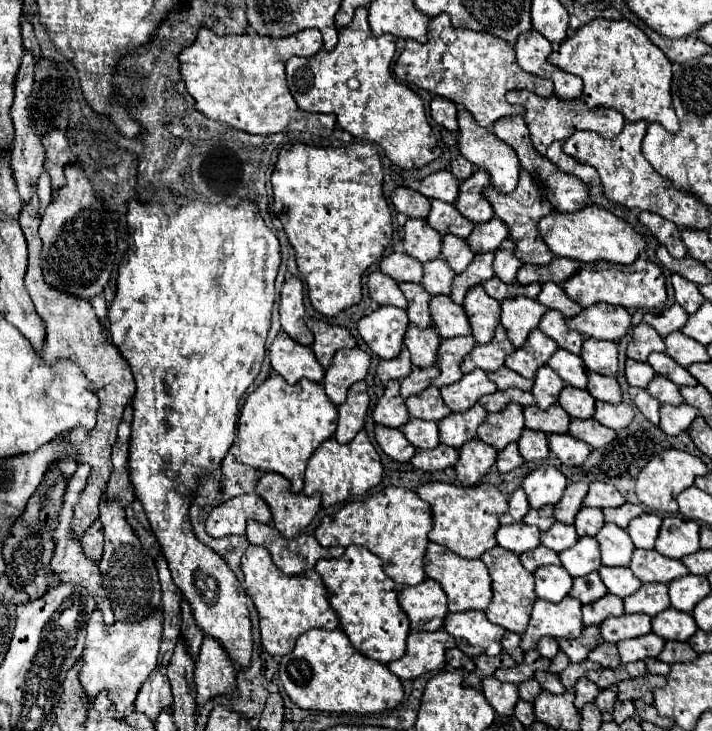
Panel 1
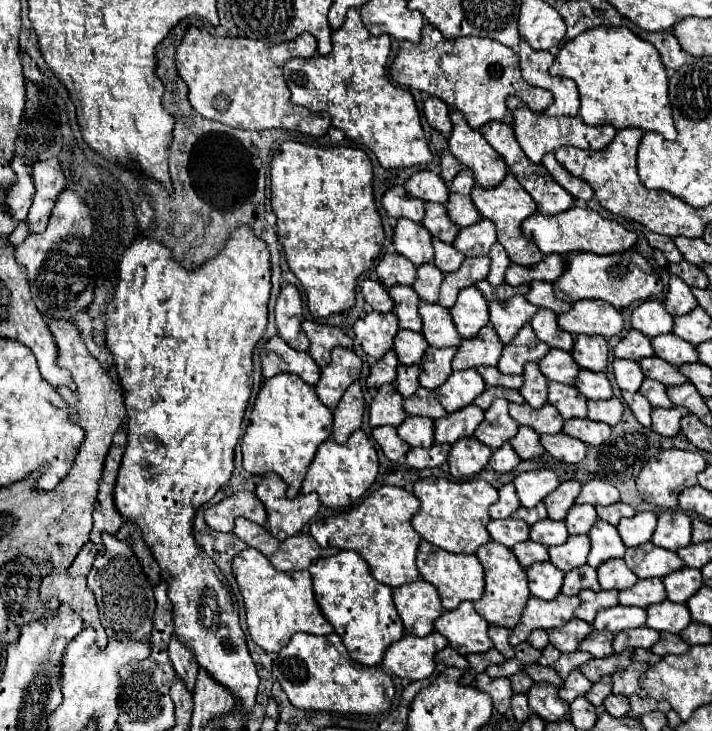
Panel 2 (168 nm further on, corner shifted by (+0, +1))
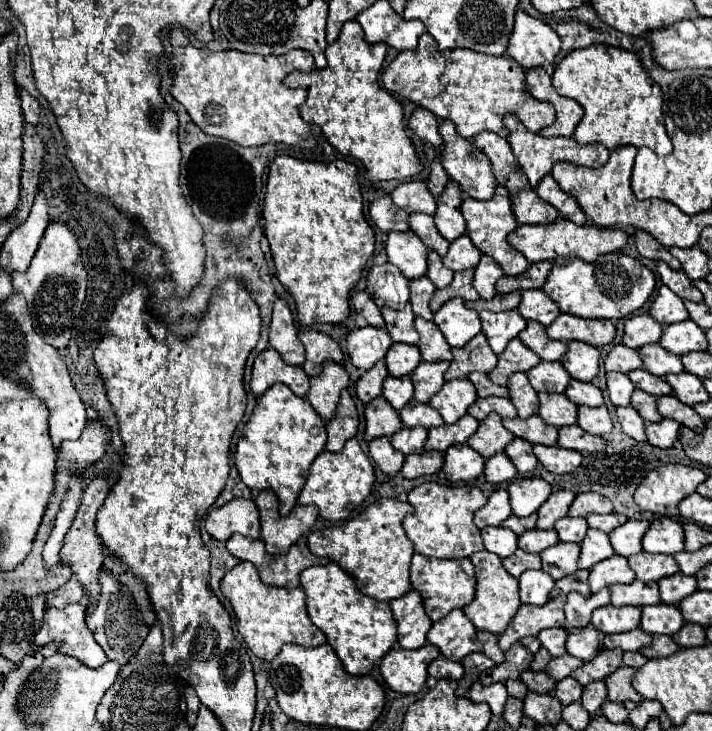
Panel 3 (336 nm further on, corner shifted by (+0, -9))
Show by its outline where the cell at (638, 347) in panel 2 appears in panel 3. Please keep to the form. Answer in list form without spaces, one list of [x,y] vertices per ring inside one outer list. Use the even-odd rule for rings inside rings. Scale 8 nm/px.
[[[624,344],[614,346],[608,352],[608,356],[604,358],[604,370],[606,372],[624,372],[624,374],[628,374],[630,370],[636,370],[636,368],[642,368],[642,360],[640,360],[638,350],[626,348]]]

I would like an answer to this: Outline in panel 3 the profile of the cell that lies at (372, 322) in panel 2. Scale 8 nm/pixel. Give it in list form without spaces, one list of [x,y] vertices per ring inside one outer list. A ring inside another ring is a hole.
[[[364,326],[350,332],[346,342],[348,342],[350,362],[360,370],[368,370],[376,362],[384,360],[388,346],[392,346],[392,340],[386,334],[386,330],[374,326]]]

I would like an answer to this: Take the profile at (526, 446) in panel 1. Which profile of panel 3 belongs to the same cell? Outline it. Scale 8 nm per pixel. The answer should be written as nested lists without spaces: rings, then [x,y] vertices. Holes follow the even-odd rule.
[[[514,438],[514,442],[504,448],[504,454],[514,462],[514,466],[520,474],[532,472],[538,464],[536,456],[532,454],[532,444],[528,440],[522,440],[522,438]]]

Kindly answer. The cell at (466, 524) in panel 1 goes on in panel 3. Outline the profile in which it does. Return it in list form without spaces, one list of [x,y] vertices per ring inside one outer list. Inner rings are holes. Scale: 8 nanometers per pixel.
[[[426,482],[408,494],[408,502],[412,504],[414,514],[408,514],[402,520],[402,526],[416,552],[428,558],[466,558],[484,548],[480,530],[474,524],[474,512],[486,504],[480,488]]]

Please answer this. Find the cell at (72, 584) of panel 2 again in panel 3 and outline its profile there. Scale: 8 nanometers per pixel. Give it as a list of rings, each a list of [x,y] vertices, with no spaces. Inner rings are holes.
[[[70,604],[64,610],[48,608],[40,632],[34,636],[36,646],[46,646],[48,642],[58,642],[64,654],[78,658],[88,668],[100,668],[108,658],[84,622],[84,606]]]

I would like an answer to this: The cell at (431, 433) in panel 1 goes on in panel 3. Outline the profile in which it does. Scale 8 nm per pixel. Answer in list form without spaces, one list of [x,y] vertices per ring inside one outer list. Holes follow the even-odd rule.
[[[416,426],[416,428],[402,428],[400,432],[392,434],[390,442],[404,456],[408,456],[408,454],[420,454],[424,450],[426,434],[428,434],[428,430],[420,428],[420,426]]]

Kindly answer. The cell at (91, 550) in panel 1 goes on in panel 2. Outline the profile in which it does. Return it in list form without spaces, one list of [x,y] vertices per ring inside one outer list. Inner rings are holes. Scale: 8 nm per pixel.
[[[90,540],[82,546],[82,552],[76,556],[76,560],[72,562],[72,566],[68,568],[68,574],[70,576],[88,576],[92,564],[94,564],[94,558],[96,558],[96,544],[92,544]]]

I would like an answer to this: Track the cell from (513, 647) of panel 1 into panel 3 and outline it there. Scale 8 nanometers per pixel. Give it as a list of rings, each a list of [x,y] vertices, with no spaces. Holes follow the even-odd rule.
[[[478,632],[476,636],[478,636],[478,640],[482,642],[482,652],[484,652],[490,660],[494,660],[496,664],[504,662],[504,652],[502,652],[500,646],[498,646],[498,636],[494,636],[494,634],[490,634],[490,632]]]

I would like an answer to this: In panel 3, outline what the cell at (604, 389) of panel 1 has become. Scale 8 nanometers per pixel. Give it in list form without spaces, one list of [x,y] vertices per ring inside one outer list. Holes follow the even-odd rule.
[[[570,380],[564,392],[574,404],[586,404],[586,406],[600,406],[604,404],[602,390],[594,384],[580,382],[580,380]]]

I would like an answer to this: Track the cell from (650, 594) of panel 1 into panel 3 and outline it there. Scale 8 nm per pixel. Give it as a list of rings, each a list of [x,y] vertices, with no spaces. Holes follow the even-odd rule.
[[[634,580],[630,584],[616,584],[610,586],[610,596],[614,606],[650,606],[660,602],[658,584],[656,582],[640,582]]]

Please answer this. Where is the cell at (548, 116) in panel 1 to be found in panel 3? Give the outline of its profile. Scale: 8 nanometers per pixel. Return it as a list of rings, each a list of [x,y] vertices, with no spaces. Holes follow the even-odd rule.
[[[506,114],[504,116],[504,126],[510,130],[510,136],[508,136],[508,142],[512,146],[512,152],[516,156],[516,160],[520,162],[520,168],[522,172],[526,174],[528,182],[536,188],[538,182],[550,174],[552,170],[552,164],[554,162],[570,162],[570,164],[576,164],[576,166],[586,166],[586,168],[600,168],[608,162],[608,156],[610,156],[610,150],[606,150],[604,146],[600,144],[592,144],[592,146],[580,146],[578,142],[574,142],[574,138],[544,138],[540,134],[534,134],[530,130],[524,128],[524,124],[518,120],[518,118],[512,118],[512,114]]]

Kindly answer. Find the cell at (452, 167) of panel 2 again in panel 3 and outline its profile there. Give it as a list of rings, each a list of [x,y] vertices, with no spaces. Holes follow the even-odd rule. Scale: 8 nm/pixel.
[[[436,154],[434,160],[432,160],[432,164],[430,164],[430,176],[428,176],[428,182],[426,182],[428,184],[428,190],[434,196],[440,196],[440,192],[446,186],[446,182],[448,182],[448,174],[446,174],[446,170],[440,164],[440,156]]]

